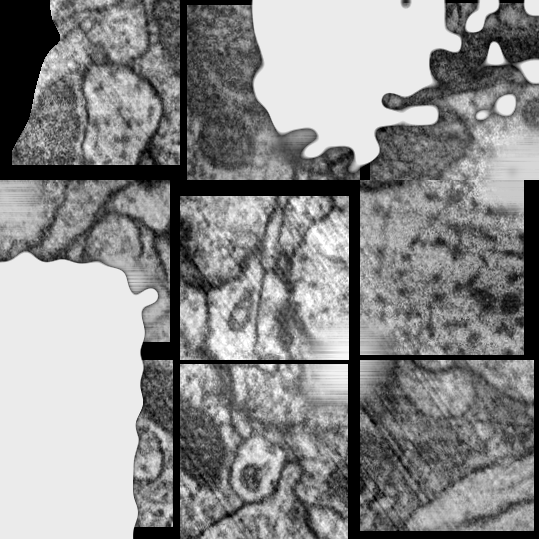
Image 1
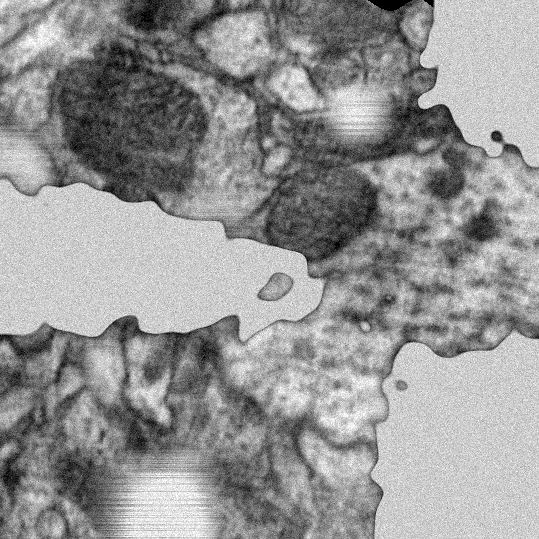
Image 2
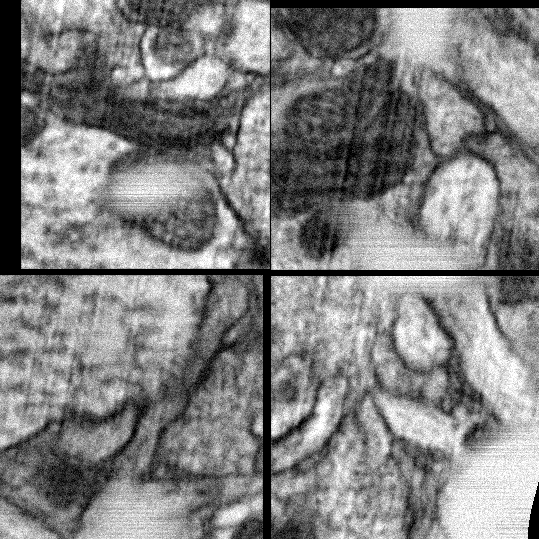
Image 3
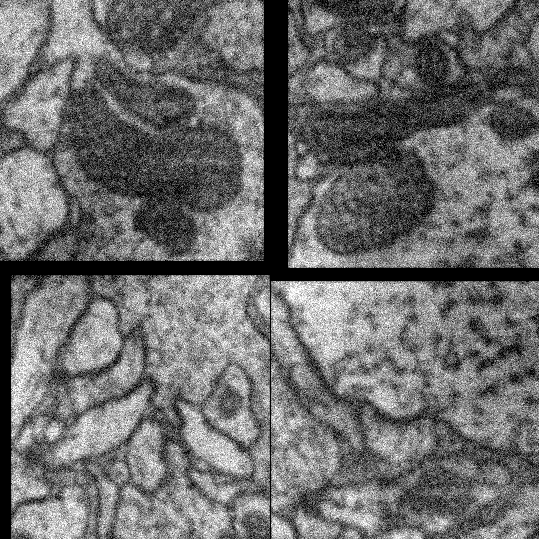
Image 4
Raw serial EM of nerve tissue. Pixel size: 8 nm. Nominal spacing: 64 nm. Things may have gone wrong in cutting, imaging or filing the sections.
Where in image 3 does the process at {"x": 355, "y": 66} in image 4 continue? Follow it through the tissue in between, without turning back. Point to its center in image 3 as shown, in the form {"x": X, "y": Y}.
{"x": 167, "y": 52}

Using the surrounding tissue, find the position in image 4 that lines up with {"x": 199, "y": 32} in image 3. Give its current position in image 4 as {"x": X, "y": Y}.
{"x": 327, "y": 35}

